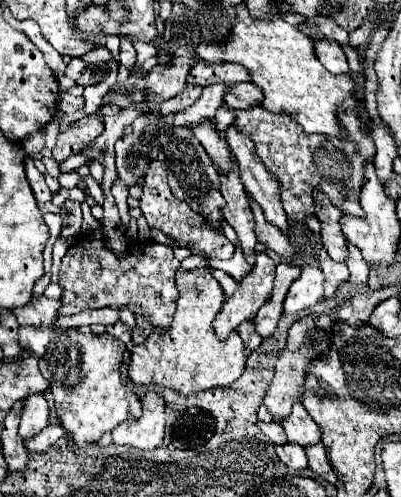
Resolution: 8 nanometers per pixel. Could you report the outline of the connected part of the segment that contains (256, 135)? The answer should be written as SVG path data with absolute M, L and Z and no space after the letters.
M261 106L235 112L235 126L255 142L257 156L267 166L267 172L273 172L275 178L283 182L281 202L289 220L305 222L305 214L315 212L313 194L321 182L323 192L335 206L341 206L345 212L349 210L349 214L355 216L363 214L359 206L359 190L365 176L363 166L375 156L375 142L371 134L363 134L363 122L359 122L359 114L355 110L339 108L337 112L341 124L348 131L347 138L327 138L327 134L303 134L301 126L293 118L289 118L287 114L273 114L269 110L263 110Z

